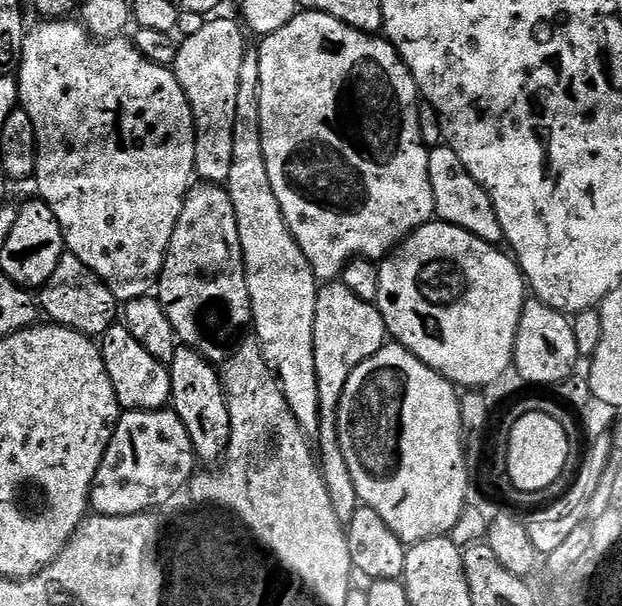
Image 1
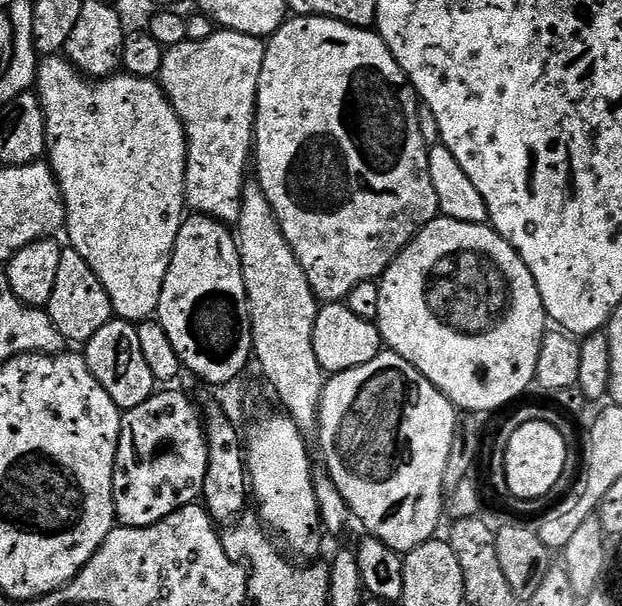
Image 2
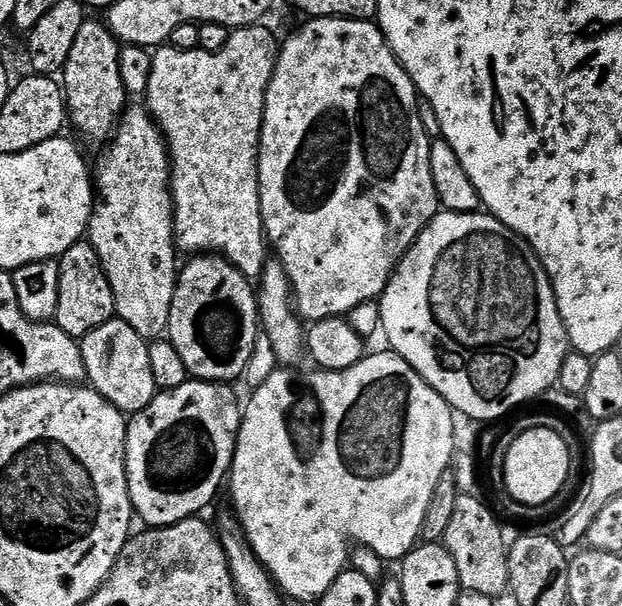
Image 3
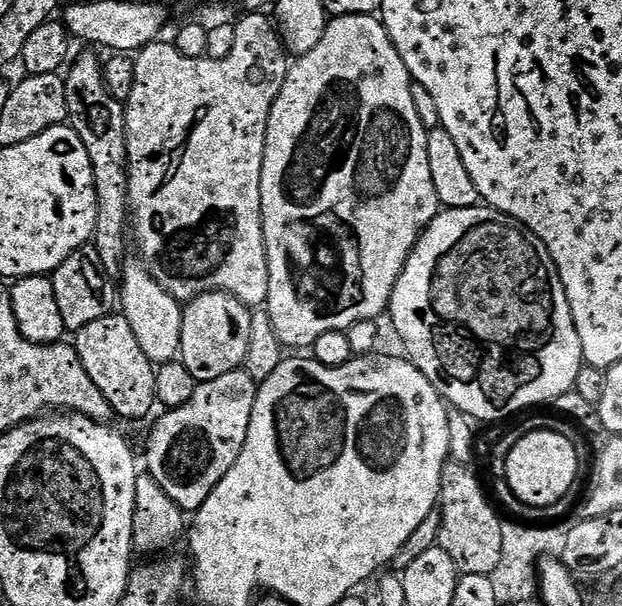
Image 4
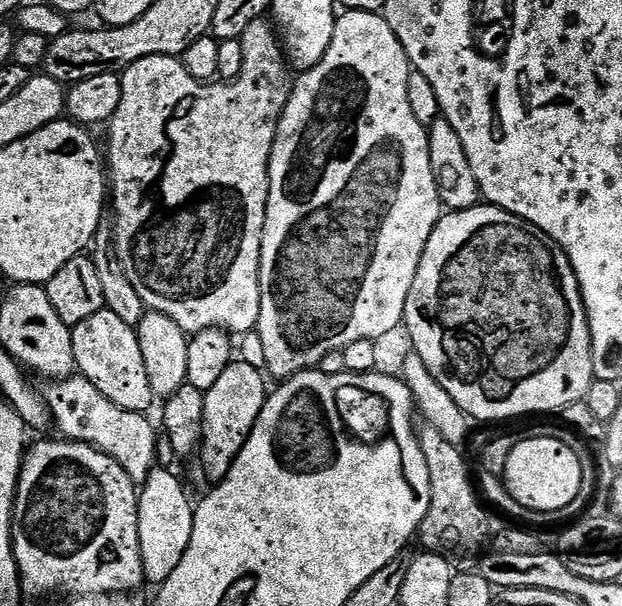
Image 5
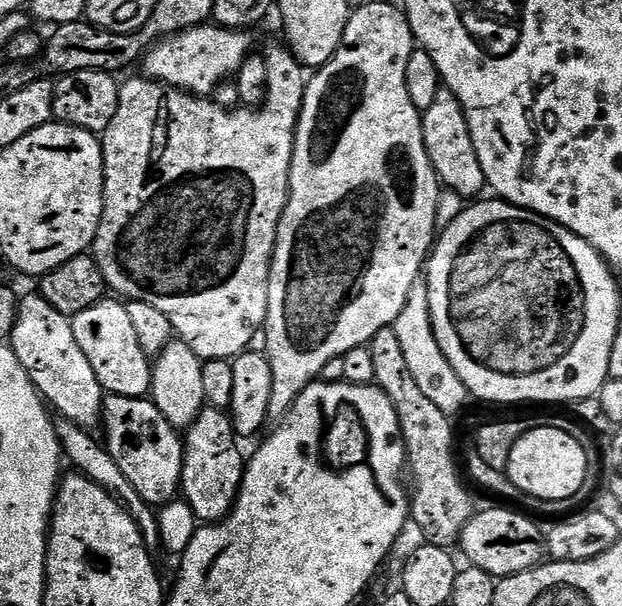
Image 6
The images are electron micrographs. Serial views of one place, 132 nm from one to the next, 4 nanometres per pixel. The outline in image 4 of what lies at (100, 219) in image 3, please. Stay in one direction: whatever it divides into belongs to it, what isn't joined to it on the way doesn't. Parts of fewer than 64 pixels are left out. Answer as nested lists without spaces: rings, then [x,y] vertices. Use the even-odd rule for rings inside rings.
[[[125,263],[124,274],[118,280],[118,308],[126,322],[130,322],[130,330],[134,330],[138,346],[142,346],[142,354],[146,354],[146,358],[152,361],[153,365],[159,366],[167,360],[177,359],[180,355],[184,309],[181,301],[174,299],[149,274],[143,263],[132,263]]]

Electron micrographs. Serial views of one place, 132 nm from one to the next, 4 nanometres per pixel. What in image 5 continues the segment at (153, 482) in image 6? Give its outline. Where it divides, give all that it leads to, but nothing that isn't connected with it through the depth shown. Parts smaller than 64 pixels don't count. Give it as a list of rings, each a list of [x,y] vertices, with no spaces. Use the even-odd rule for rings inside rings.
[[[79,374],[56,378],[49,384],[52,385],[45,387],[43,393],[44,400],[52,411],[55,427],[60,427],[64,431],[61,433],[69,440],[90,444],[99,452],[105,452],[131,483],[142,486],[158,464],[156,428],[147,420],[149,417],[145,413],[126,410],[110,402],[110,398],[106,398],[98,386]]]

